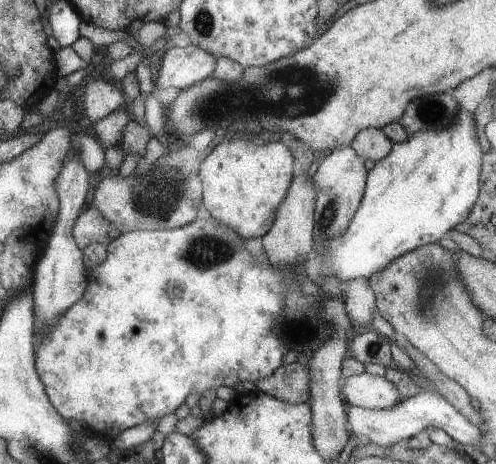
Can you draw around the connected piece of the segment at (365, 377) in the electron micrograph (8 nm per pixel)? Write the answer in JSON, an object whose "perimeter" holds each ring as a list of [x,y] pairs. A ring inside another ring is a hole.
{"perimeter":[[[365,370],[358,375],[344,377],[341,391],[348,404],[367,409],[389,408],[403,399],[383,376],[374,376]]]}

